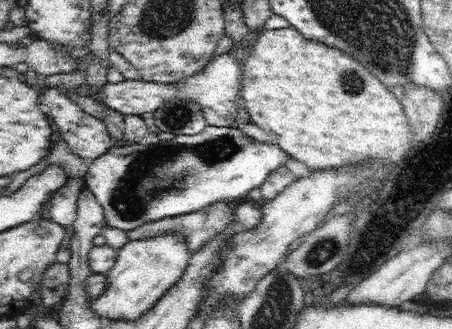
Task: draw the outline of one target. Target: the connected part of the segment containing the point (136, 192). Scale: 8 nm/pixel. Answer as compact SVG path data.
M206 126L200 134L161 138L158 144L112 146L103 156L91 162L84 176L84 188L94 193L102 205L105 225L131 231L147 222L199 211L218 201L243 200L252 189L264 185L268 176L284 166L288 159L289 155L276 144L254 141L238 128Z

